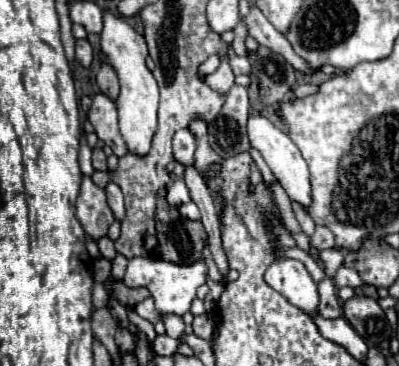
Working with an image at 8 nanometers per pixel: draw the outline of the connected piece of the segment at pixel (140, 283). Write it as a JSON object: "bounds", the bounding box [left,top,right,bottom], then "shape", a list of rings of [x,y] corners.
{"bounds":[123,257,207,317],"shape":[[[151,257],[131,259],[127,265],[125,279],[123,279],[127,287],[147,287],[149,289],[159,317],[185,315],[191,307],[191,301],[195,299],[197,287],[203,285],[205,281],[207,281],[207,265],[203,261],[197,261],[193,265],[175,265],[175,263],[167,263],[163,259],[151,259]]]}

